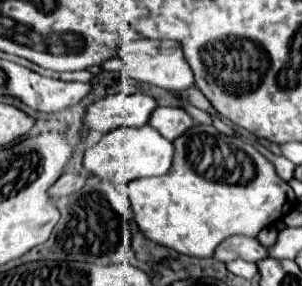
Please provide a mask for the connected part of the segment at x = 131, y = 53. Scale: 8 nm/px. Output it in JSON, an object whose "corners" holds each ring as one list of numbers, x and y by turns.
{"corners":[[141,39,141,41,129,41,125,43,117,55,123,59,125,63,125,75,143,83,151,83,163,89,171,89,171,91,181,91,191,87,193,81,193,71,187,63,187,59,183,57,183,49,179,41,151,41,151,39]]}

